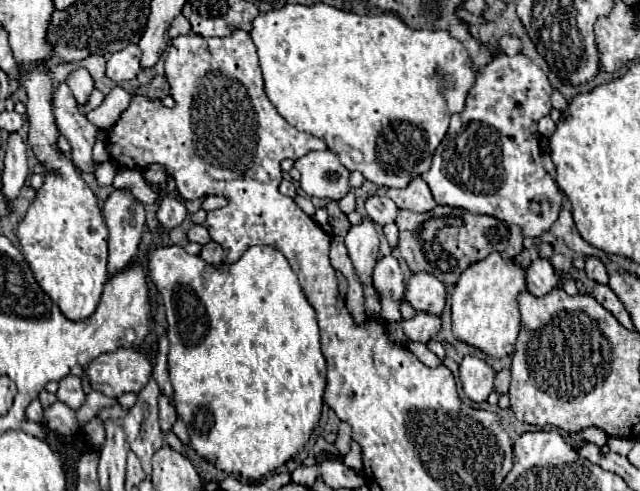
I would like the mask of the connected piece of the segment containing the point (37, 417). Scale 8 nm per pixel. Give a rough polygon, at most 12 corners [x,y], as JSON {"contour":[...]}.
{"contour":[[31,401],[25,409],[27,421],[43,421],[43,407]]}

